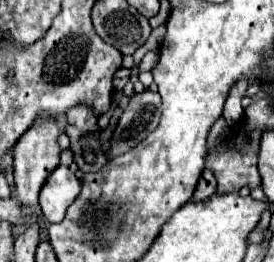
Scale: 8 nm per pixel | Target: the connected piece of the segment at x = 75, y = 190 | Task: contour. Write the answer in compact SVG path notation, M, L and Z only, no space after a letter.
M59 166L49 182L45 182L41 190L41 210L49 222L61 222L69 204L77 198L81 190L81 182L77 176L67 168Z

